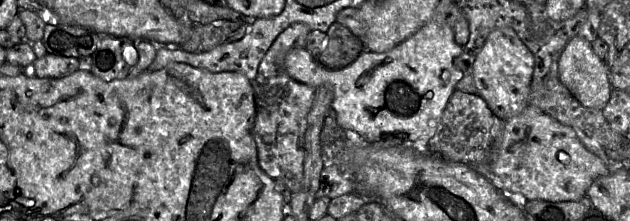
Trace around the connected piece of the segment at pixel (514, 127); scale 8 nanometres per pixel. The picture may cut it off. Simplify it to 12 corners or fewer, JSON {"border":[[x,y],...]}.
{"border":[[510,27],[475,60],[505,121],[491,171],[520,200],[577,201],[612,168],[529,104],[533,53]]}

